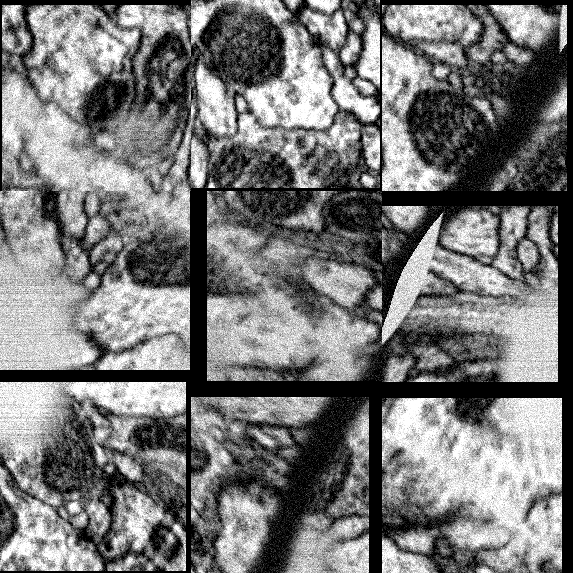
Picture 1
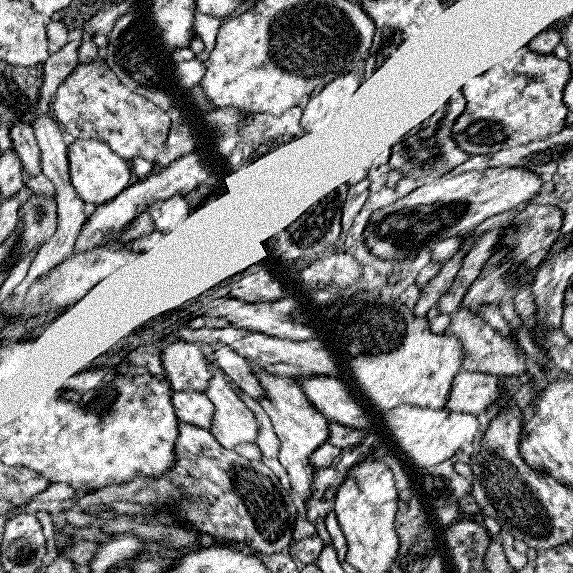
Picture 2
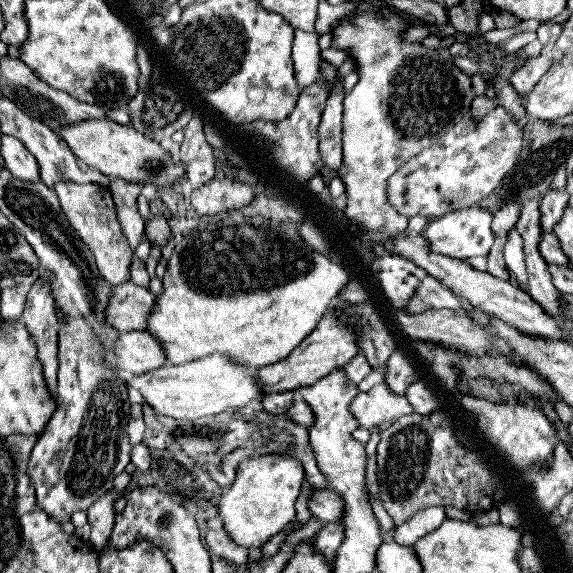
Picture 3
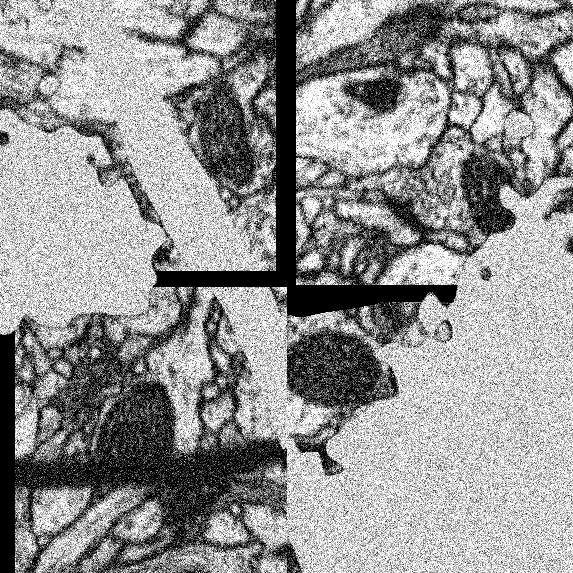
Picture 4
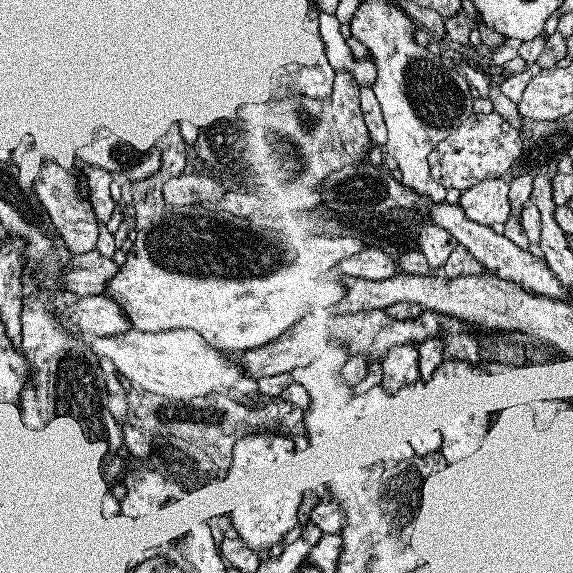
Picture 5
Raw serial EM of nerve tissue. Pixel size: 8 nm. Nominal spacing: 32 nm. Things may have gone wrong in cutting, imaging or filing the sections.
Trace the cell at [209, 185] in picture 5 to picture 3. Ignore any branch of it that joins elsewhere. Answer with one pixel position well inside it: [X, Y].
[219, 195]

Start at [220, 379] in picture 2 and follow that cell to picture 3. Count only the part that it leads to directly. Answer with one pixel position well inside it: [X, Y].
[378, 405]

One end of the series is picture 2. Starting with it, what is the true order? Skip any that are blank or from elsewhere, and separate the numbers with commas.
2, 4, 1, 5, 3

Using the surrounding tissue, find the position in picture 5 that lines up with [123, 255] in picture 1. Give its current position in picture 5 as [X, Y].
[140, 236]

